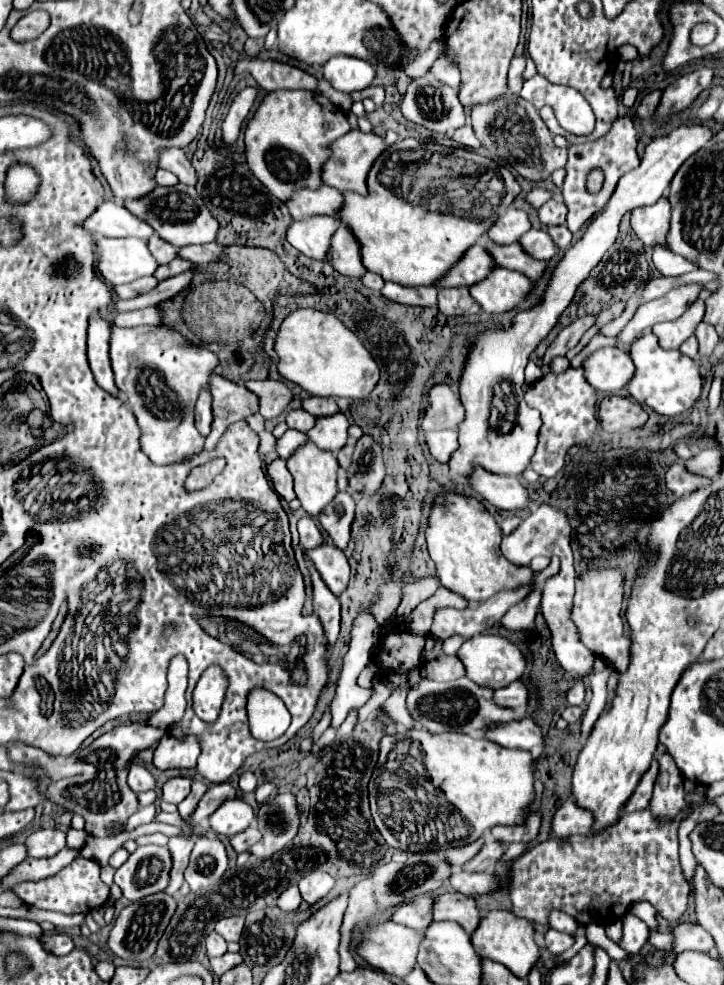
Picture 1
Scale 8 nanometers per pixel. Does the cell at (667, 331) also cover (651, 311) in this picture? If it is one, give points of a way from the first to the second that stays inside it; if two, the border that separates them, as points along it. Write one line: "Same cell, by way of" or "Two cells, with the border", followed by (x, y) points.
Two cells, with the border (651, 330), (652, 326), (656, 324), (677, 320), (699, 299)

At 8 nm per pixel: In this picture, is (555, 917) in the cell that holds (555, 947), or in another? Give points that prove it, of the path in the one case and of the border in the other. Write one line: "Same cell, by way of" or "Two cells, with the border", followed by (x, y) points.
Two cells, with the border (550, 928), (555, 928), (560, 932), (565, 932), (566, 934), (572, 935), (574, 937)

